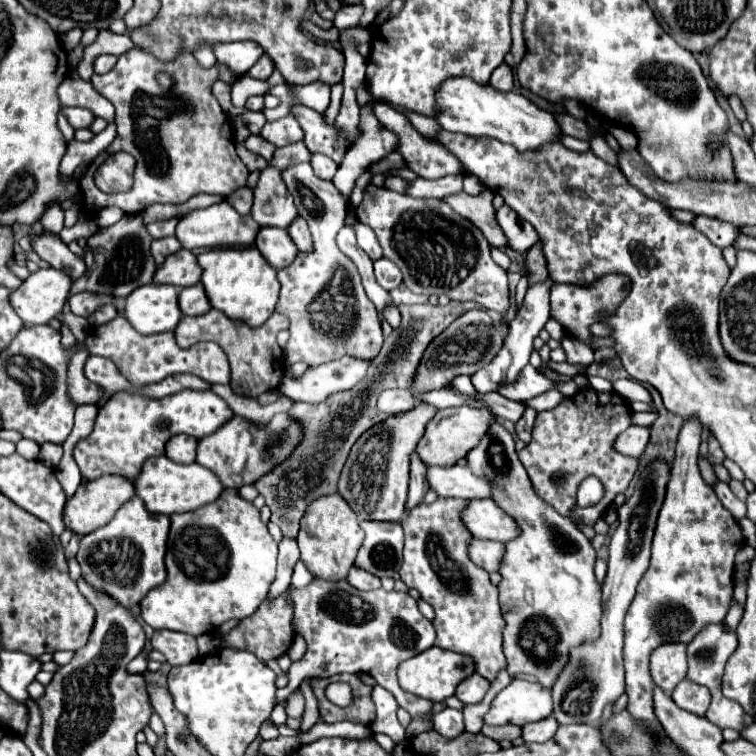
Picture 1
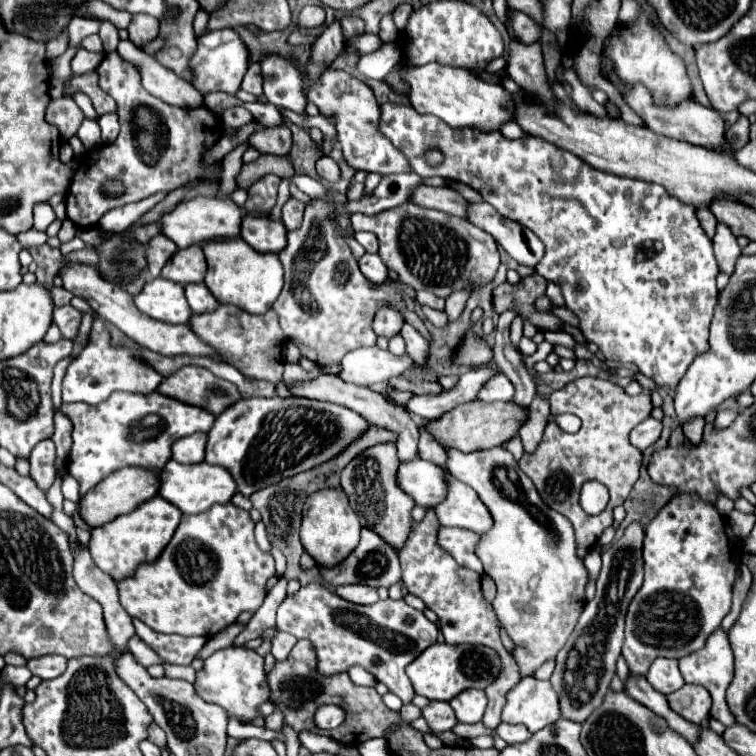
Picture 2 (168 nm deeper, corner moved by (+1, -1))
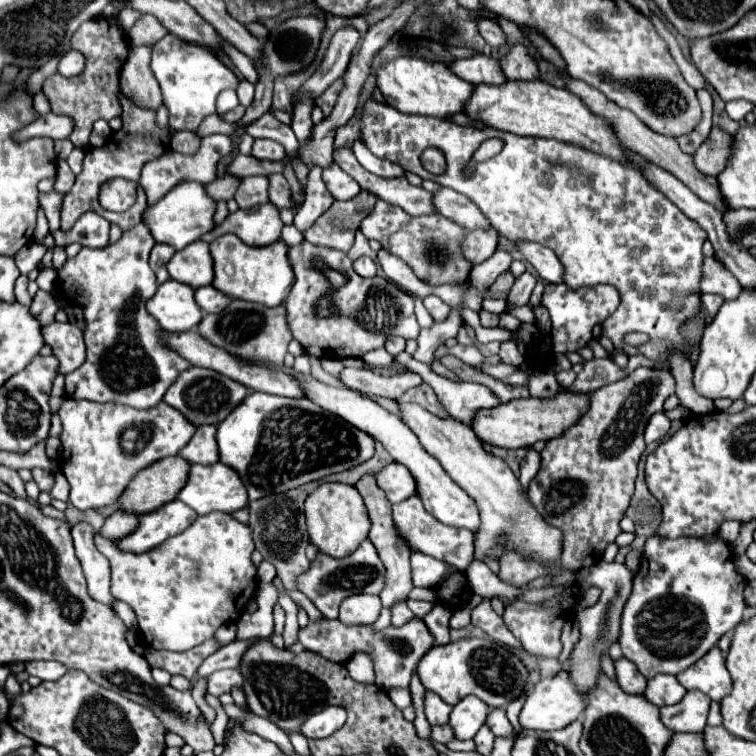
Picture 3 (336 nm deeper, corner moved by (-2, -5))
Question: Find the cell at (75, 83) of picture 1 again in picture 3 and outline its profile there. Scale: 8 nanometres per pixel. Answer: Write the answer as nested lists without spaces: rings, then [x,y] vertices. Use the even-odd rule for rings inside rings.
[[[97,16],[81,24],[81,28],[73,34],[73,48],[79,50],[87,58],[87,66],[81,76],[75,78],[63,78],[59,74],[53,74],[45,80],[43,90],[51,102],[51,110],[57,114],[67,114],[75,120],[73,138],[69,138],[77,148],[83,148],[89,144],[91,126],[95,120],[113,120],[121,116],[121,104],[117,100],[119,92],[119,72],[123,62],[129,54],[129,42],[123,36],[119,24],[115,18]]]

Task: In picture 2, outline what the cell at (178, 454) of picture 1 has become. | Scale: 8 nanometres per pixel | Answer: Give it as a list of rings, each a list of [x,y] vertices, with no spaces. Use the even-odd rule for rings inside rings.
[[[206,432],[184,436],[182,440],[176,440],[172,444],[172,458],[180,464],[198,464],[204,460],[206,450]]]

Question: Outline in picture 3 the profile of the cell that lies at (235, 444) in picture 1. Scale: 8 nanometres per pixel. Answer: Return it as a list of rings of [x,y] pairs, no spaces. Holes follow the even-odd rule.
[[[251,392],[233,412],[217,426],[217,444],[219,444],[219,460],[231,466],[243,480],[249,500],[259,500],[273,492],[287,492],[291,488],[299,488],[311,480],[325,478],[335,472],[349,470],[365,460],[369,460],[375,452],[375,440],[341,420],[337,414],[313,404],[311,400],[295,400],[281,398],[261,392]]]

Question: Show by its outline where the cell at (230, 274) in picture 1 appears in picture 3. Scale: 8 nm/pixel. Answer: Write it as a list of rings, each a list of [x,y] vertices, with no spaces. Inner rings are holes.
[[[225,234],[211,242],[213,256],[213,286],[229,298],[265,304],[269,308],[283,304],[293,286],[293,270],[287,262],[287,246],[283,240],[269,244],[269,248],[253,248],[243,244],[237,236]]]

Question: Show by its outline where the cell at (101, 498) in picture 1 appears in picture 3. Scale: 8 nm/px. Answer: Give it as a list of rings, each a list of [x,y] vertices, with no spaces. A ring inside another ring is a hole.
[[[181,456],[163,458],[161,462],[137,472],[117,500],[119,512],[147,514],[175,500],[177,492],[187,482],[187,472],[189,464]]]

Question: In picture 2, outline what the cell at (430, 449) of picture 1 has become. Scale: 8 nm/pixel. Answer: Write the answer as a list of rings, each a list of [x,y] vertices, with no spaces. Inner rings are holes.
[[[472,400],[468,404],[462,404],[454,410],[446,412],[446,416],[432,420],[426,428],[444,448],[458,448],[464,452],[474,452],[474,450],[494,448],[494,446],[500,446],[500,444],[512,440],[526,420],[528,420],[528,410],[522,406],[518,408],[516,402]]]

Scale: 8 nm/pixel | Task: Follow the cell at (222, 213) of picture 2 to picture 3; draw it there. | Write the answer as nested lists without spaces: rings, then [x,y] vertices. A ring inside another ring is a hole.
[[[181,182],[173,190],[169,190],[153,208],[145,210],[145,222],[149,224],[151,234],[157,242],[165,242],[171,244],[175,250],[181,250],[215,228],[215,210],[217,202],[207,196],[201,184]]]

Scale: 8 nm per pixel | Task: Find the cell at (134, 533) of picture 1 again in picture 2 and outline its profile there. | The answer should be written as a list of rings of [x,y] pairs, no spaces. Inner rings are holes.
[[[156,496],[144,504],[140,504],[134,512],[118,516],[112,522],[106,522],[92,530],[90,540],[90,554],[98,568],[108,572],[114,580],[122,580],[134,572],[134,568],[142,562],[154,562],[154,558],[160,556],[160,552],[170,542],[174,530],[178,528],[182,518],[182,512],[164,500],[162,496]]]

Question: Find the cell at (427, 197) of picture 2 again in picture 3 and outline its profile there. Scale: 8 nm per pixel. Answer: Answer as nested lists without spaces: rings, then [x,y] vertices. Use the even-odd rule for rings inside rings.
[[[341,148],[333,154],[337,164],[353,176],[363,190],[369,190],[383,198],[385,202],[393,206],[401,206],[407,214],[411,216],[423,216],[423,214],[433,214],[437,208],[433,208],[433,194],[427,192],[421,186],[411,186],[407,178],[379,178],[371,172],[367,172],[355,158],[351,148]]]

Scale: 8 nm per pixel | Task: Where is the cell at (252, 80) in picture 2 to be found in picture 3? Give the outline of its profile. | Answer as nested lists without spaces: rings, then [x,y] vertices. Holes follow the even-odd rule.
[[[243,80],[239,86],[237,86],[237,96],[239,96],[239,102],[243,106],[249,106],[253,102],[253,96],[255,96],[255,86],[247,80]]]

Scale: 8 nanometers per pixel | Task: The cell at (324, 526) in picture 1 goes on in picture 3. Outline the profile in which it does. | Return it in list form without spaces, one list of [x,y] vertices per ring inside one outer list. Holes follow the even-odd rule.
[[[321,484],[305,500],[305,514],[309,542],[315,544],[319,552],[325,552],[333,558],[345,558],[353,554],[369,534],[369,516],[363,498],[353,486],[347,484]]]

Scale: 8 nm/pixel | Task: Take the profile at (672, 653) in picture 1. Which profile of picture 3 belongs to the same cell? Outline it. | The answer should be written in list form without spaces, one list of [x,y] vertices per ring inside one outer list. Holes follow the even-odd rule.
[[[657,674],[647,682],[645,698],[653,702],[655,706],[667,706],[667,704],[677,704],[685,696],[685,688],[679,684],[675,676],[669,674]]]

